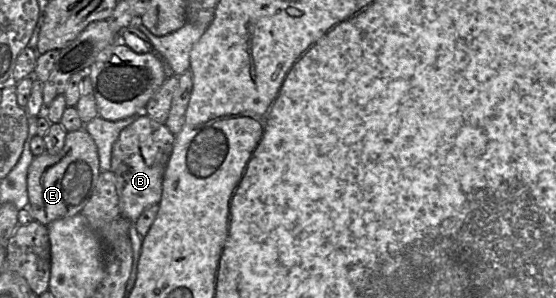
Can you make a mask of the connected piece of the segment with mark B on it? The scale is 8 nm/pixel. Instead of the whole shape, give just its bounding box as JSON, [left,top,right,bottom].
[110,114,174,222]

